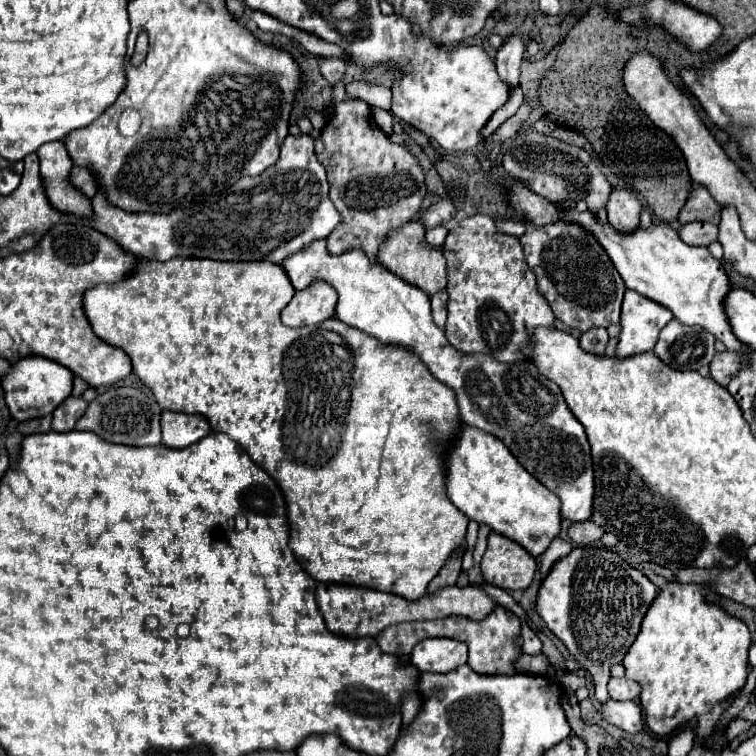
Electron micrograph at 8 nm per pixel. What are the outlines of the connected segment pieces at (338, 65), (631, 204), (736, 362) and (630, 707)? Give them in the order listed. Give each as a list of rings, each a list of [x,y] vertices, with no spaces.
[[[321,59],[321,73],[331,85],[345,79],[345,71],[347,71],[345,61],[341,61],[341,59]]]
[[[613,189],[609,203],[607,203],[607,215],[613,229],[621,233],[633,233],[639,227],[639,215],[643,207],[637,197],[633,197],[625,189]]]
[[[723,351],[723,353],[715,353],[713,361],[709,363],[709,375],[711,379],[715,379],[719,385],[727,387],[729,381],[735,377],[737,369],[741,369],[741,355],[733,353],[733,351]]]
[[[611,699],[603,705],[601,713],[611,725],[617,725],[619,729],[627,733],[641,733],[645,729],[643,711],[633,701],[613,701]]]

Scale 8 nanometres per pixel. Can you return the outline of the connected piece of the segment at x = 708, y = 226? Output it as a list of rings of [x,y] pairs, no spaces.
[[[687,223],[679,227],[679,237],[687,245],[697,245],[697,247],[709,247],[711,243],[717,241],[717,225],[713,223]]]

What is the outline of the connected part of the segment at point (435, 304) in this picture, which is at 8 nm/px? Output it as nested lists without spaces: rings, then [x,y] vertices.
[[[439,291],[431,297],[431,311],[433,311],[435,325],[443,329],[447,321],[447,291]]]

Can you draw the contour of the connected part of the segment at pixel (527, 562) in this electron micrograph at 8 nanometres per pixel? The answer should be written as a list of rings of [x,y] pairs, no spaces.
[[[491,531],[487,551],[481,561],[483,579],[501,589],[527,589],[533,581],[537,563],[521,545]]]

